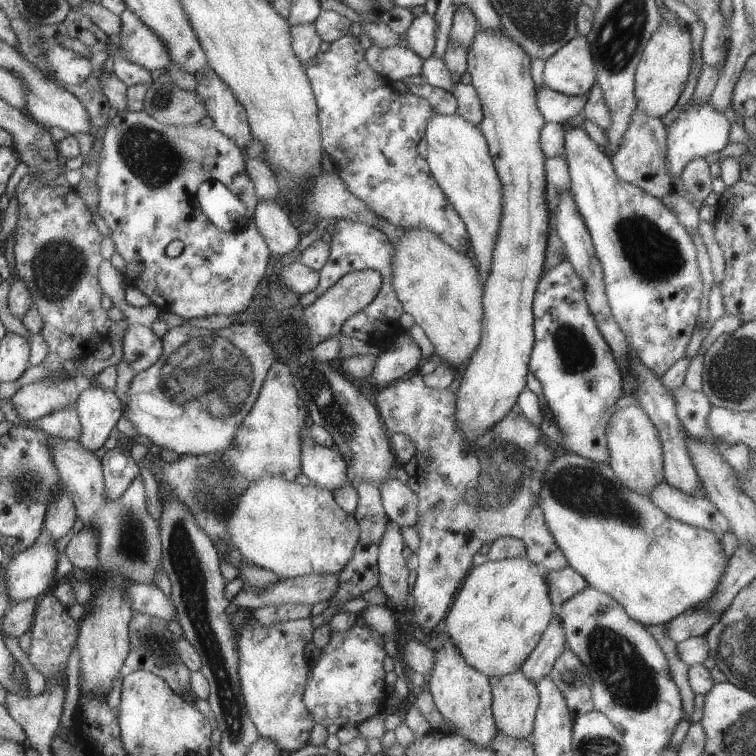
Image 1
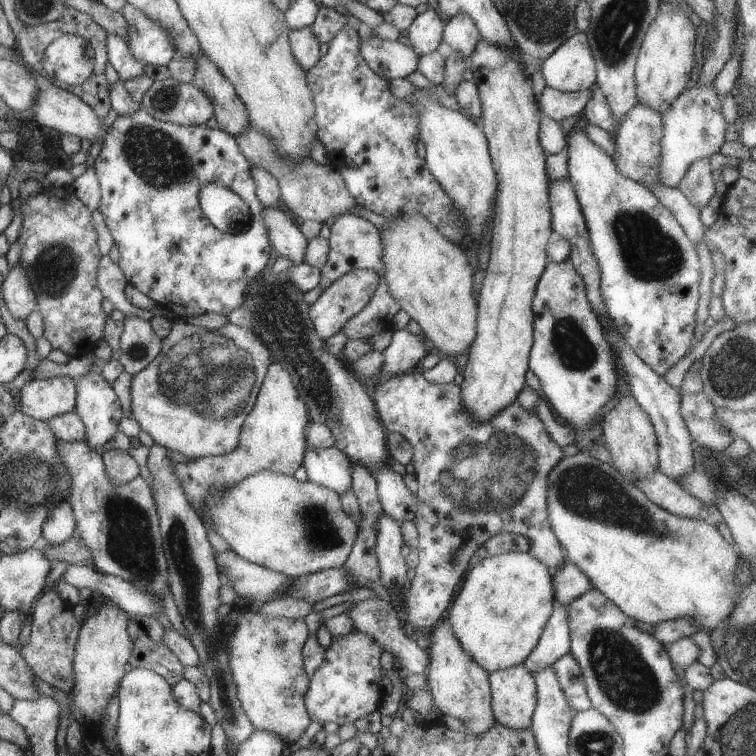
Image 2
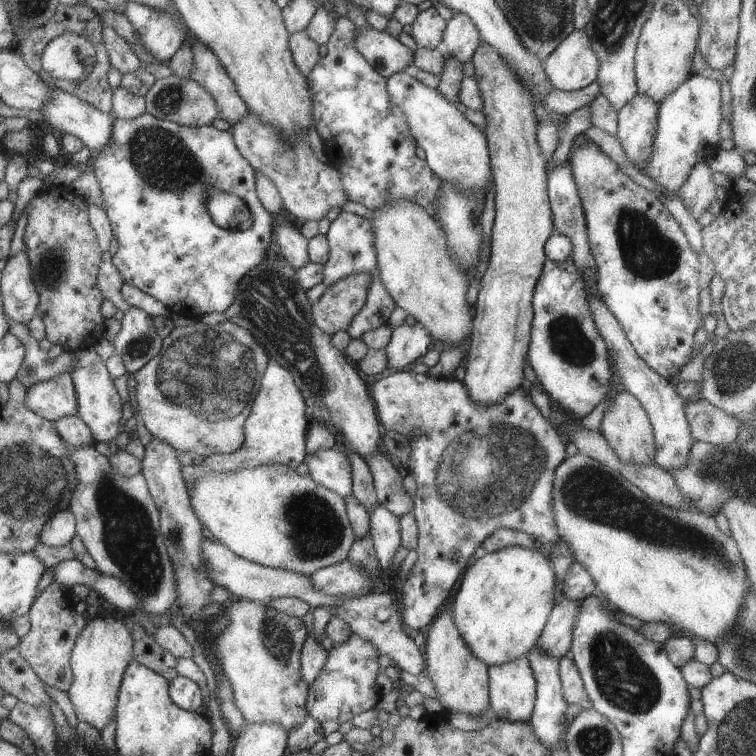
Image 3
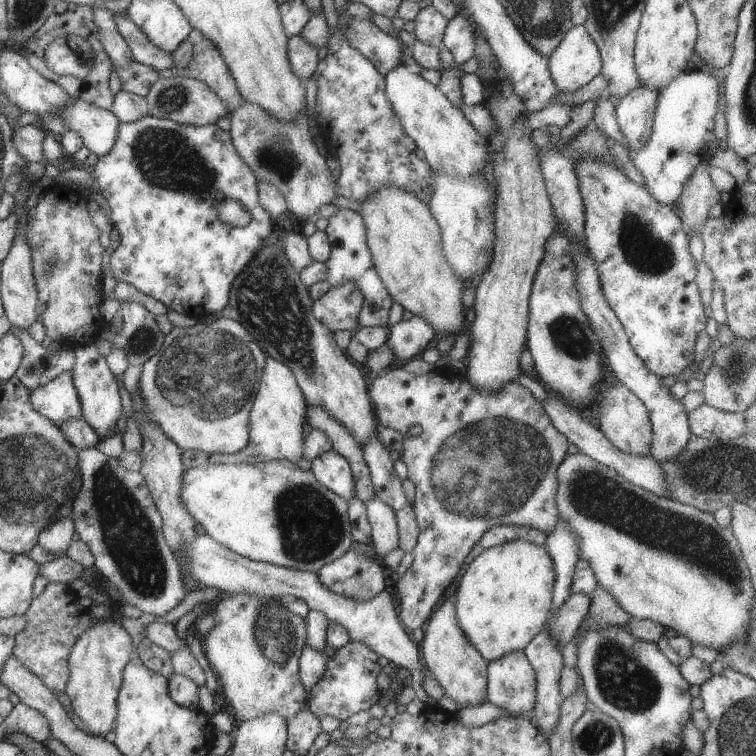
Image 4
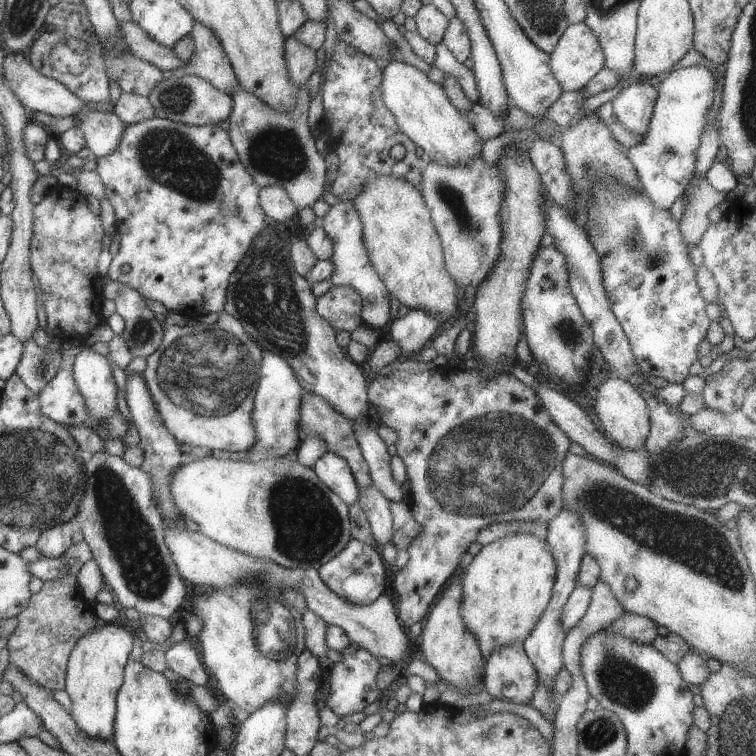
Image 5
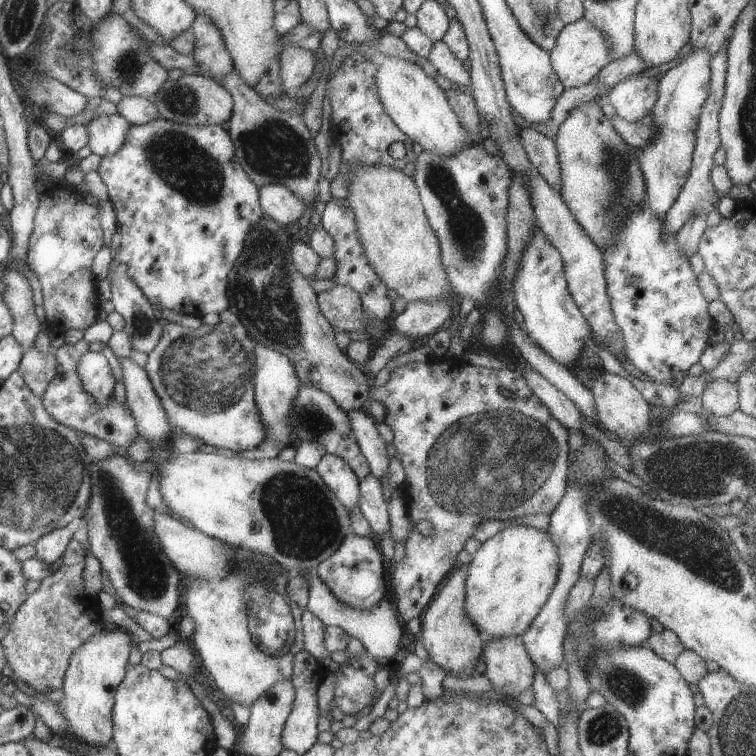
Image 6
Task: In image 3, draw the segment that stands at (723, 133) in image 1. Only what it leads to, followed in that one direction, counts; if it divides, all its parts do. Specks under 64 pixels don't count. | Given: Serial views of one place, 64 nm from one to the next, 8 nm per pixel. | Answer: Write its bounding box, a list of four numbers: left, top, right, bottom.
[644,74,720,193]

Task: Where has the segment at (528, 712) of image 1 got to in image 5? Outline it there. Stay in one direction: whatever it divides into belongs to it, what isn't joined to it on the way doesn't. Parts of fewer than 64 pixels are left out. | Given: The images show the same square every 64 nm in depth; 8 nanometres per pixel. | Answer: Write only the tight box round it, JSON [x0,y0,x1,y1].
[483,643,539,706]

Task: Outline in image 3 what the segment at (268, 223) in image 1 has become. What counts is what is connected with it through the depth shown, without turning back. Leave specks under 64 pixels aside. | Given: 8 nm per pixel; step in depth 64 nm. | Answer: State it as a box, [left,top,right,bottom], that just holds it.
[273,215,309,270]

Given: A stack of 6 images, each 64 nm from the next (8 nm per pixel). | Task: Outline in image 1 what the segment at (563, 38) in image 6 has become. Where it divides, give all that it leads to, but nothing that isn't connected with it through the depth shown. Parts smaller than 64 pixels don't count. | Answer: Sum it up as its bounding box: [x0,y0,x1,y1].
[543,36,597,97]

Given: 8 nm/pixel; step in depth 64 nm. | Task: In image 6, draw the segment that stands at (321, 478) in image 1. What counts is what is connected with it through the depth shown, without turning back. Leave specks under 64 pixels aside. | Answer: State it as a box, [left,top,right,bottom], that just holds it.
[315,452,359,512]

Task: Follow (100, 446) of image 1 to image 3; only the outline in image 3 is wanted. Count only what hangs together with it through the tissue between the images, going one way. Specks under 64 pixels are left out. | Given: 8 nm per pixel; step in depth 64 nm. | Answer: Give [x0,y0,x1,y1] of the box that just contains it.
[70,349,123,444]

